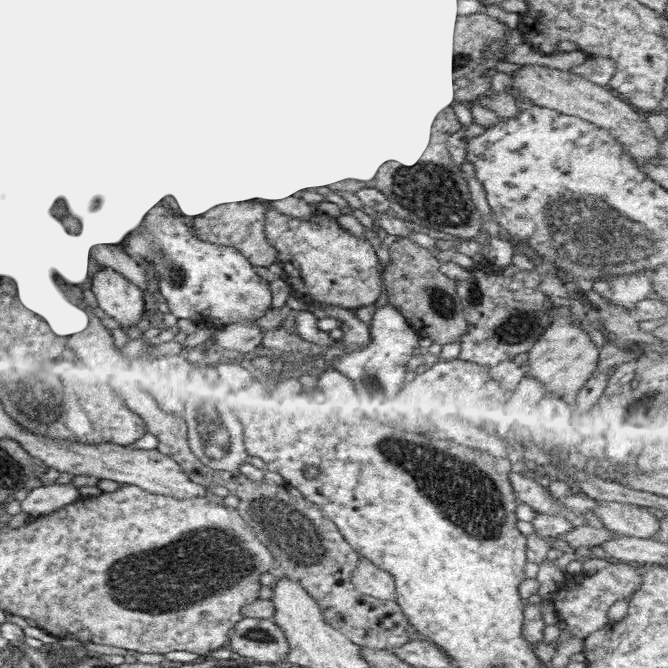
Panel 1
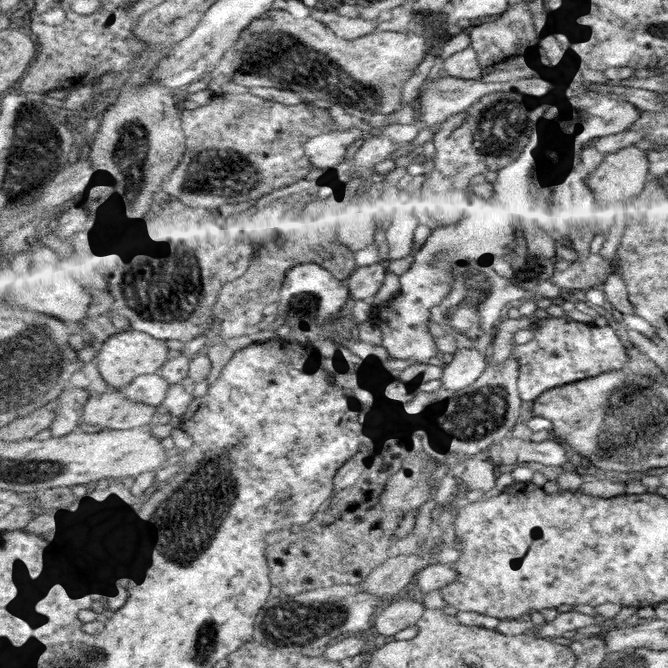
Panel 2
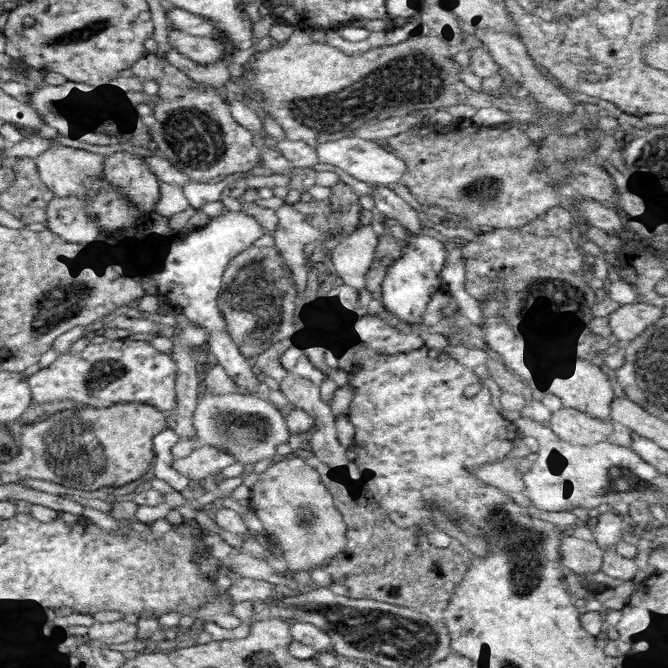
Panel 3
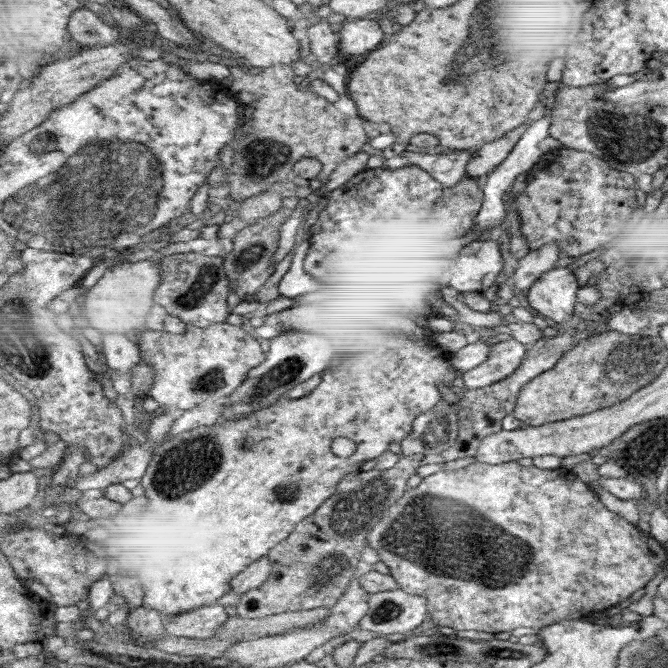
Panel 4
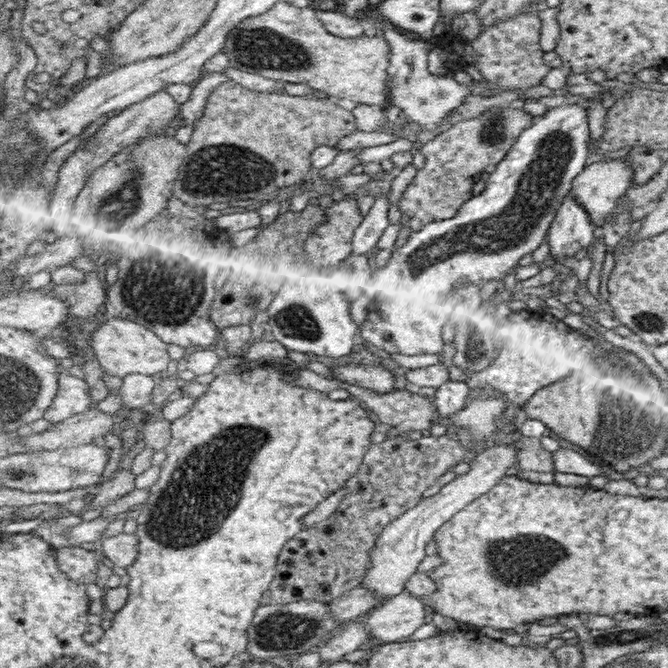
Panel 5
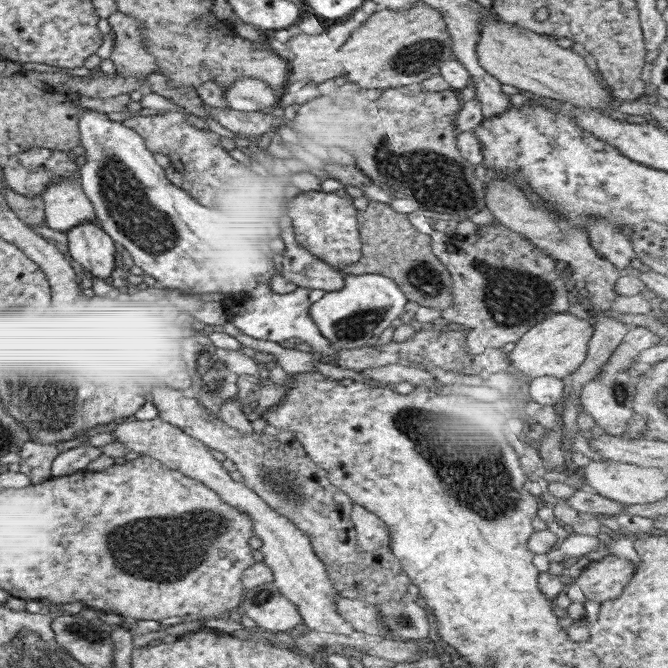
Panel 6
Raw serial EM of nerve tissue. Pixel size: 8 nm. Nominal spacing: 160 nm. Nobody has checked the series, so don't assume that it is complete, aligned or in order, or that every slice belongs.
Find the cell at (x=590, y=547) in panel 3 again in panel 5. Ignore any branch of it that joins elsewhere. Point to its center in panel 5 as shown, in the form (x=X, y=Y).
(x=124, y=551)

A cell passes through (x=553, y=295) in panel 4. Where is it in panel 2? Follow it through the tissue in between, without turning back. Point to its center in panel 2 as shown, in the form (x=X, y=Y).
(x=573, y=201)

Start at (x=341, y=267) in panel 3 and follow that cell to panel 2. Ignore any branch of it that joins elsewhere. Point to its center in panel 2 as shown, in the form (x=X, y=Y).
(x=359, y=231)

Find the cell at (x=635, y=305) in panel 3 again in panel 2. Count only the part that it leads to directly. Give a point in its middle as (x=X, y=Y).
(x=67, y=301)

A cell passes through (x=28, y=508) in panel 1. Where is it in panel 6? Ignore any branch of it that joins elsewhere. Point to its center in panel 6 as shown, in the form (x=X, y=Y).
(x=68, y=463)

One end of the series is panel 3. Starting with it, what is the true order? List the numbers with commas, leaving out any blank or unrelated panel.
3, 2, 5, 6, 1, 4

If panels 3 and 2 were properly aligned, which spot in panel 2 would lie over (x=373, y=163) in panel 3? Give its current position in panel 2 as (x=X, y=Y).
(x=327, y=145)

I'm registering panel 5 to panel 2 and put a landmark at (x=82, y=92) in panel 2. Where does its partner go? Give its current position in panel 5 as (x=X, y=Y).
(x=82, y=88)

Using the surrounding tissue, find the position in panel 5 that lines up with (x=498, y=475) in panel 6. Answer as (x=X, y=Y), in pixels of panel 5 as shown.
(x=171, y=488)

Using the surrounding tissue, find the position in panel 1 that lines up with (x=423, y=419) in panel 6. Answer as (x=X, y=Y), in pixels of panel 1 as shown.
(x=418, y=457)

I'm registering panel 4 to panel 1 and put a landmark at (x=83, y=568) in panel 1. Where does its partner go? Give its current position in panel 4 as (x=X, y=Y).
(x=571, y=549)

